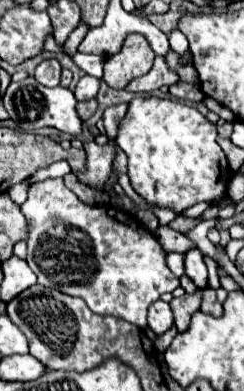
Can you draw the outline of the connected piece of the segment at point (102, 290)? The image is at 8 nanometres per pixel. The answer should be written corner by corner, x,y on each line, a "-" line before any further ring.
47,179
29,187
29,195
21,205
21,213
29,221
27,265
37,275
37,283
71,297
81,297
97,315
113,315
145,329
149,305
155,303
163,293
179,287
179,277
175,277
167,267
167,251
159,245
153,233
143,229
143,225
131,219
129,213
117,207
85,205
73,191
65,187
63,179

